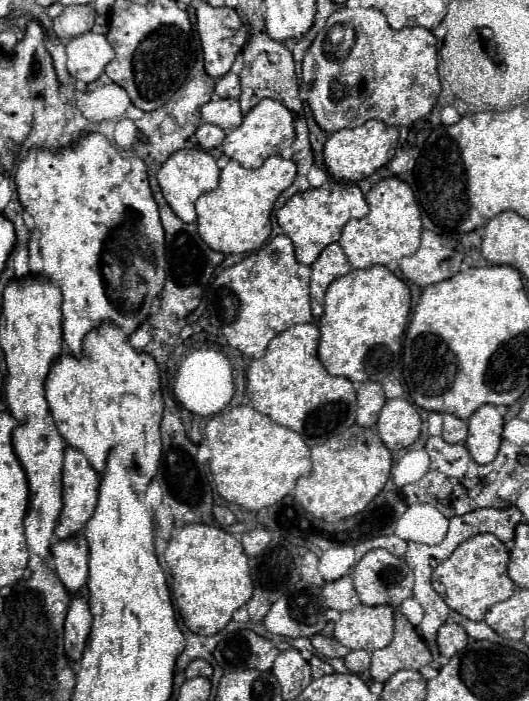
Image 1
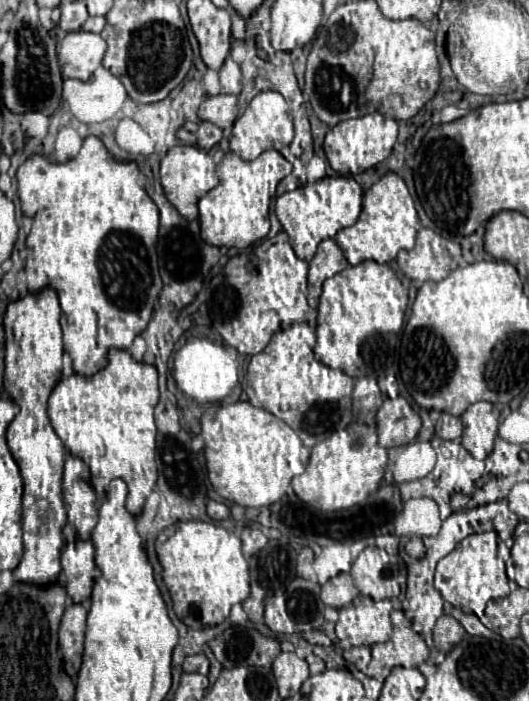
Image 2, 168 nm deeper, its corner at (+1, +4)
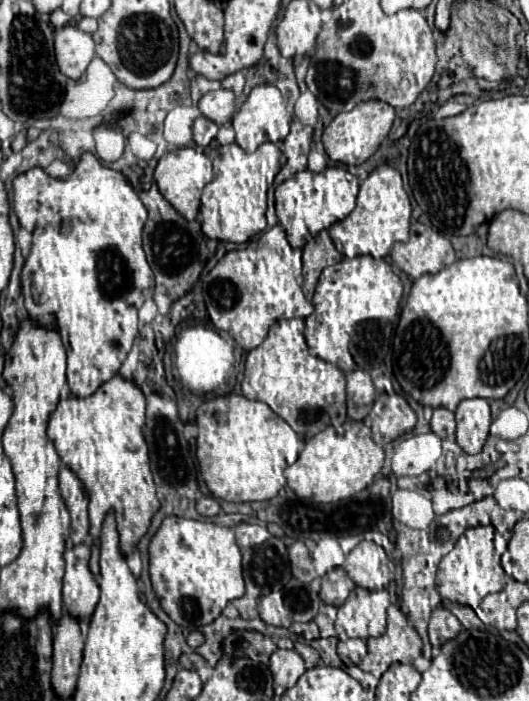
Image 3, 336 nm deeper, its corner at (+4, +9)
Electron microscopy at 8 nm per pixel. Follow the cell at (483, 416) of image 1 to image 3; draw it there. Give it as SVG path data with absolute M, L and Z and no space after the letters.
M463 399L455 411L457 445L465 453L479 453L491 425L491 409L487 399Z

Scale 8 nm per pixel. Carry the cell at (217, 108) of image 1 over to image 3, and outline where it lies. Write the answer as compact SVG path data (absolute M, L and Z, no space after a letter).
M229 89L209 91L201 97L199 109L213 123L227 125L227 123L231 123L231 117L235 113L235 95Z

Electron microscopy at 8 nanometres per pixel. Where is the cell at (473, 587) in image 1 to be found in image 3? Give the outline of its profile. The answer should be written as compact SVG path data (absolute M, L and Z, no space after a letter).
M491 525L483 527L471 527L467 529L455 543L455 547L441 559L439 571L437 571L437 589L443 599L469 605L477 613L481 611L479 605L485 595L497 593L507 585L507 575L501 567L501 556L506 552L508 541L503 539Z

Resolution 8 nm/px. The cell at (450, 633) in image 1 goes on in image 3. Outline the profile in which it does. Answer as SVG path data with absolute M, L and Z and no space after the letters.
M445 607L433 609L429 621L429 641L433 645L433 655L437 655L441 651L441 645L453 639L459 631L461 631L461 623L451 611L447 611Z

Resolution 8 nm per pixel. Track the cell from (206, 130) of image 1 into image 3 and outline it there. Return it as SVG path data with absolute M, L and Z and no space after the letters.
M197 117L193 123L193 139L199 147L207 147L211 143L211 139L217 135L217 125L213 121L209 121L207 117Z

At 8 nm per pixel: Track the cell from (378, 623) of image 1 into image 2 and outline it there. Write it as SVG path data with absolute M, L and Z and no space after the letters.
M358 596L350 606L339 610L336 622L337 645L343 650L354 646L374 646L390 640L392 604L390 600L372 600L370 596Z

